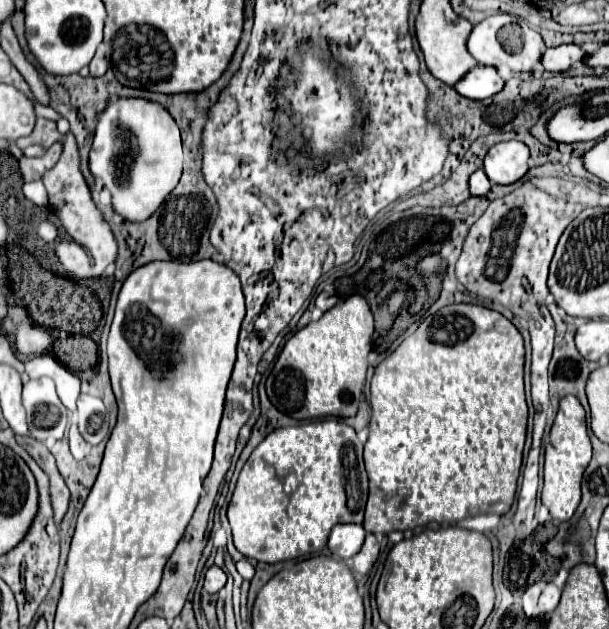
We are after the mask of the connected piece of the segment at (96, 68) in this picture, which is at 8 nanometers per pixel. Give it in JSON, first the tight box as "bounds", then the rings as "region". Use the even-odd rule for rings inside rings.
{"bounds":[90,52,108,76],"region":[[[96,52],[96,56],[90,62],[90,76],[102,76],[108,70],[108,62],[102,52]]]}

